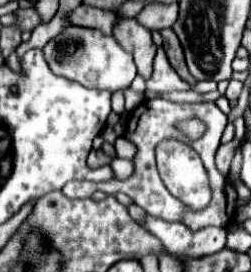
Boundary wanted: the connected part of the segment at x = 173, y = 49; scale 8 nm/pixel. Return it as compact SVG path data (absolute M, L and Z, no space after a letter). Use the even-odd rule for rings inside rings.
M164 29L164 31L160 31L160 35L162 35L162 39L164 39L164 51L166 51L168 61L170 61L170 65L174 67L174 71L176 71L186 83L194 85L196 79L190 75L190 71L188 71L188 67L186 67L184 51L182 51L182 45L180 45L176 33L174 33L172 29Z

